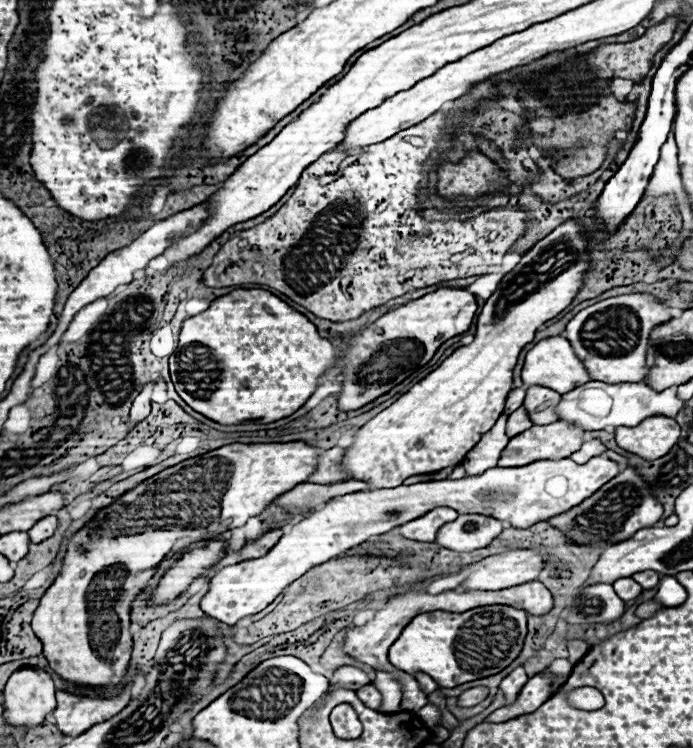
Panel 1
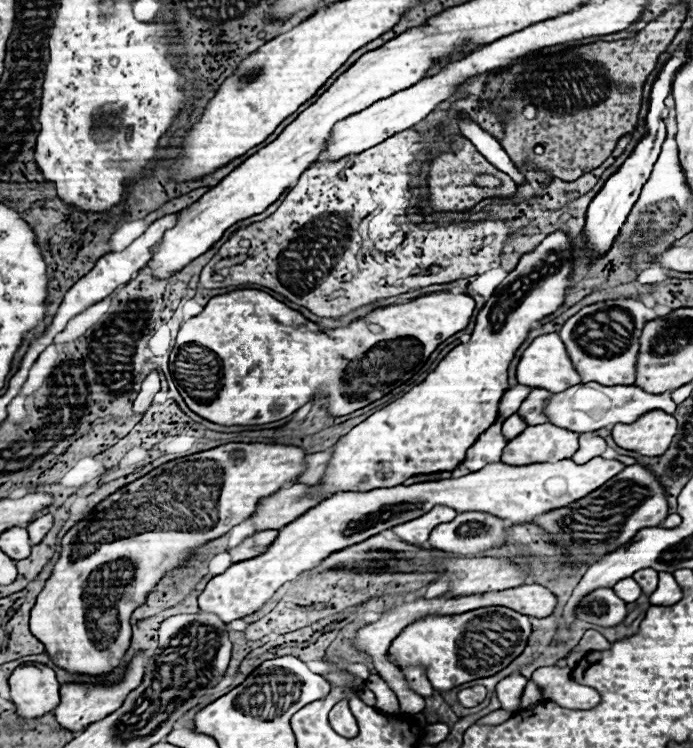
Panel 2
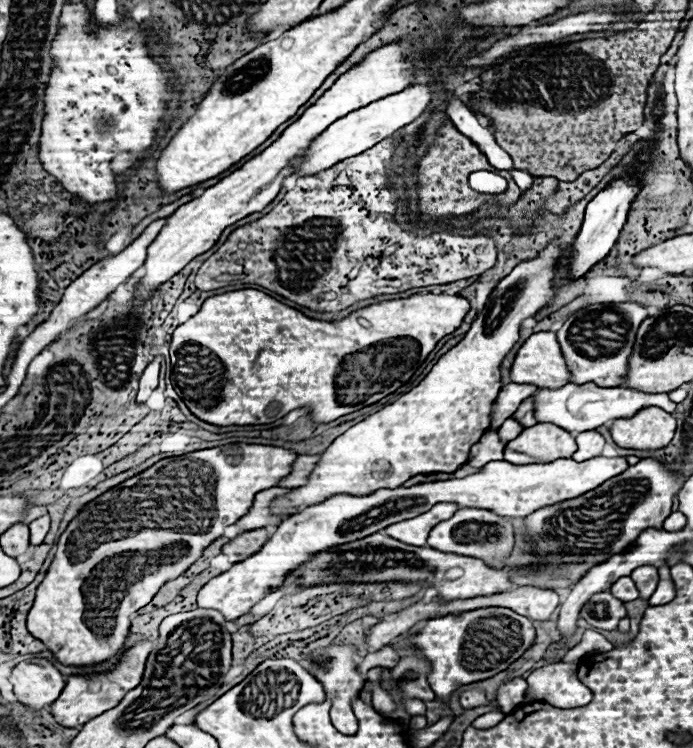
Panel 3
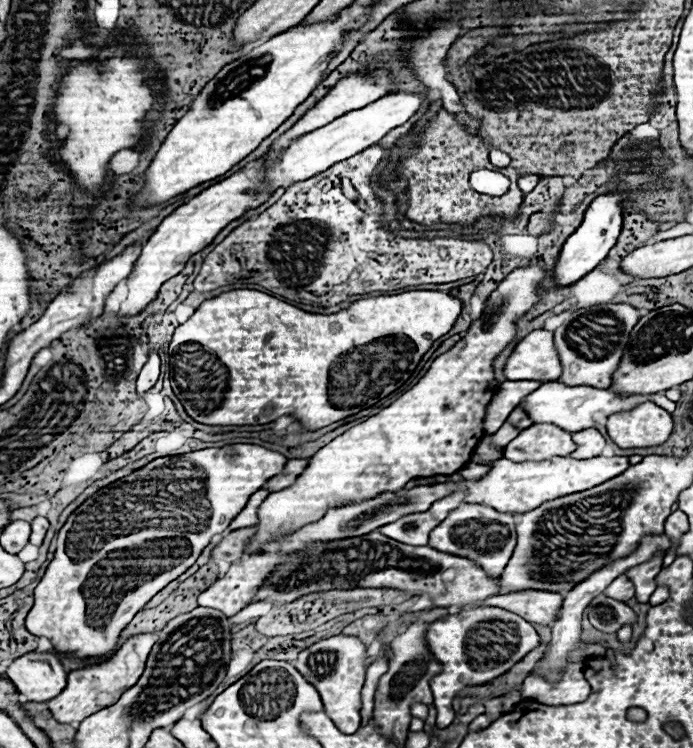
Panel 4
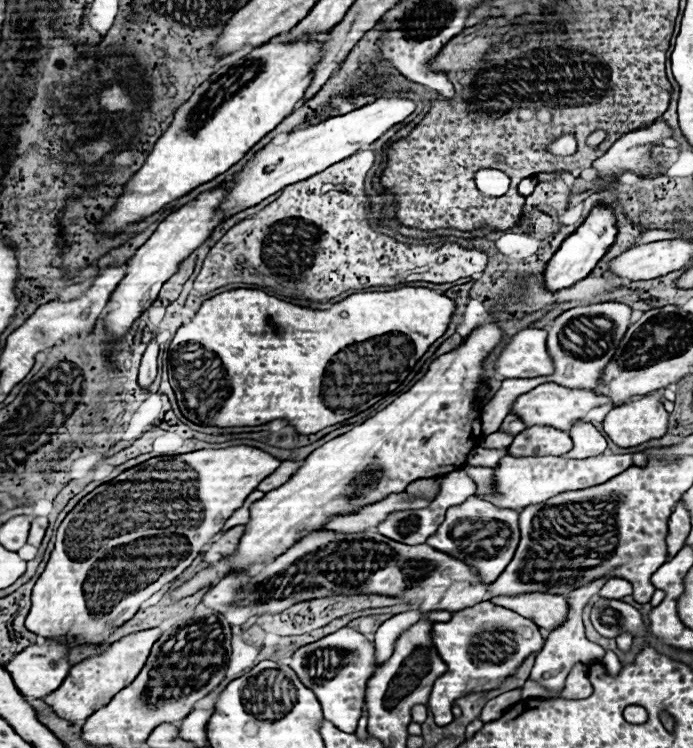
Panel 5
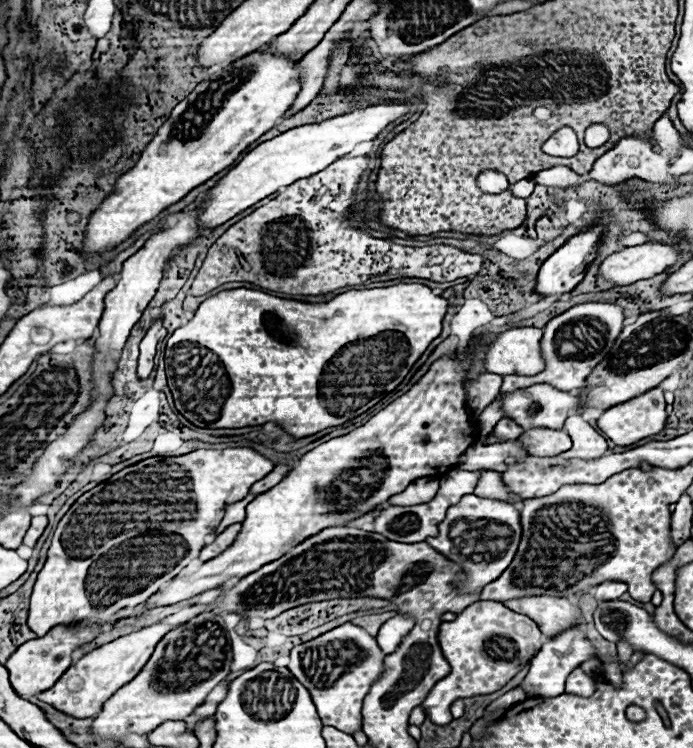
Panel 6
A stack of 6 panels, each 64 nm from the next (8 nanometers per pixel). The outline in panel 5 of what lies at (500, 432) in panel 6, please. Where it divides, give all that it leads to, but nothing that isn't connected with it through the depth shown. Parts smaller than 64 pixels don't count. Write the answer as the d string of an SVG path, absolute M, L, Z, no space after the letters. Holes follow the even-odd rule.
M508 414L508 418L504 418L500 430L508 430L508 434L516 436L516 434L520 434L520 430L524 430L524 428L526 428L526 424L524 424L516 414Z

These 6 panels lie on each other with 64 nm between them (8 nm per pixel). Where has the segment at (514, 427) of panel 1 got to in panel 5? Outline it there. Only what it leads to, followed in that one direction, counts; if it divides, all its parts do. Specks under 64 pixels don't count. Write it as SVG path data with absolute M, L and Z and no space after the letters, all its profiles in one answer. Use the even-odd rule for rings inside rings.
M498 430L496 434L488 434L484 436L484 440L480 442L482 448L506 448L512 442L512 434L506 434L502 430Z

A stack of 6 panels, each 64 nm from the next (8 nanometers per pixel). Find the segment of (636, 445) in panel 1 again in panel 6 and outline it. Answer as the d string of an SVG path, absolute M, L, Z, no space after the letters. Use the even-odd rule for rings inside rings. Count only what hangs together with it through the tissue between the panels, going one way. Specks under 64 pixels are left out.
M664 388L644 392L624 404L608 408L598 420L600 430L618 446L636 444L642 438L656 436L666 424Z

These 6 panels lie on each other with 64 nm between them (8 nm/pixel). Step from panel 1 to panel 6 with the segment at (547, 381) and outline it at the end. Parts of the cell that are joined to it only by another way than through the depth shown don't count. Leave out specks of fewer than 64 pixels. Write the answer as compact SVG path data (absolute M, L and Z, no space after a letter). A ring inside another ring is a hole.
M512 328L498 334L486 348L486 370L498 376L534 376L544 372L540 356L542 328Z

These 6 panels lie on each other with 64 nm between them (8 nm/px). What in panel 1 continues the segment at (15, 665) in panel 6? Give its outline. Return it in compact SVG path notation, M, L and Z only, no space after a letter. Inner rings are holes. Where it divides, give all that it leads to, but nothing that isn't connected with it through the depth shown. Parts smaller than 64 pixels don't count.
M38 668L16 670L4 688L4 718L18 730L32 730L56 708L54 682Z

